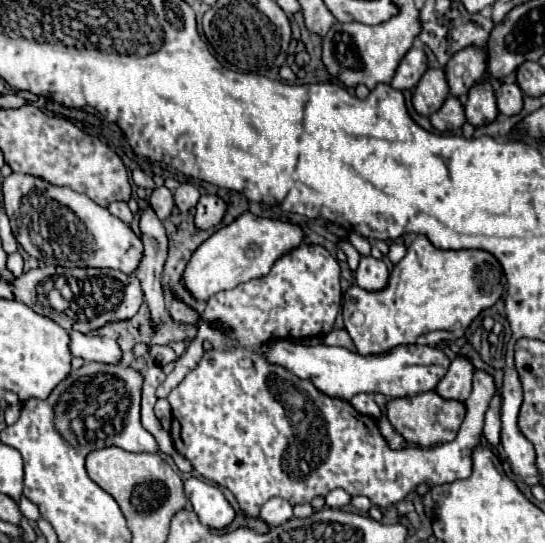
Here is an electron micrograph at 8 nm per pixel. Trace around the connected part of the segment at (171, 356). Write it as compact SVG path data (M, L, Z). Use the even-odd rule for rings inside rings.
M152 346L152 348L150 348L150 358L152 358L154 364L166 366L166 364L170 364L170 362L176 362L178 356L174 354L174 350L172 350L170 346Z

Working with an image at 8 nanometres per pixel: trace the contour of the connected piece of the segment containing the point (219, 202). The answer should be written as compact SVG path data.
M202 196L198 206L196 206L196 216L194 216L194 224L196 228L200 230L208 230L208 228L214 228L222 222L224 218L224 212L226 212L226 204L222 198L218 196Z

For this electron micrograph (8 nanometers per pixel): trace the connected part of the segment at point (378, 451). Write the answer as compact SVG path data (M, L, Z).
M232 348L232 350L206 350L200 358L200 362L196 364L196 368L192 368L186 378L170 392L168 396L168 402L172 406L172 428L170 428L170 436L172 436L172 442L174 442L174 448L192 462L194 470L198 474L202 474L206 480L214 482L214 484L220 484L224 488L228 488L234 498L238 500L240 508L248 514L248 516L258 516L258 510L262 508L262 504L274 496L280 496L284 500L288 500L292 506L296 504L302 504L302 502L310 502L314 496L326 496L330 490L334 488L344 488L350 496L366 496L370 498L370 502L378 508L388 508L400 500L406 498L406 494L410 490L414 490L418 484L428 484L430 488L432 486L438 486L438 484L446 484L446 482L452 482L452 480L462 480L462 478L468 478L470 472L472 472L472 448L480 442L480 436L482 436L482 424L484 424L484 414L488 410L488 404L492 400L492 396L496 394L496 388L494 388L494 378L482 370L474 372L474 380L472 380L472 394L470 398L464 402L466 406L466 416L464 416L464 422L456 434L456 438L452 442L444 442L444 444L436 444L436 446L430 446L430 448L416 448L416 446L408 446L408 452L392 452L392 448L388 448L388 444L384 444L384 438L380 436L380 430L376 428L376 422L360 412L356 412L352 408L350 402L346 400L340 400L340 398L330 398L326 394L322 394L310 380L302 380L298 376L294 376L292 372L288 372L286 368L278 366L278 364L270 364L266 360L266 356L262 356L260 352L252 352L252 350L246 350L246 348Z

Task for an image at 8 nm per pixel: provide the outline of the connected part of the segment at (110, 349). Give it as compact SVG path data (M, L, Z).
M70 332L70 352L72 356L78 356L86 362L110 362L110 364L116 364L122 354L120 346L114 340L82 332Z

